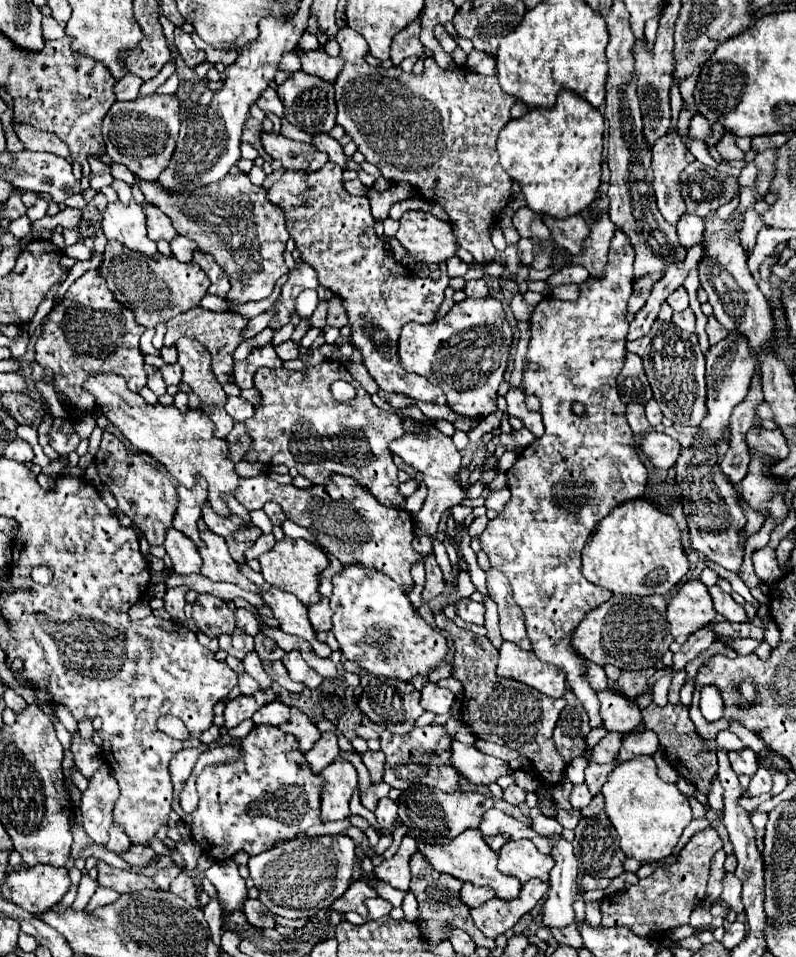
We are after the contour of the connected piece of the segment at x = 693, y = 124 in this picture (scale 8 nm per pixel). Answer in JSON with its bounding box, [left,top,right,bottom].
[688,113,712,141]

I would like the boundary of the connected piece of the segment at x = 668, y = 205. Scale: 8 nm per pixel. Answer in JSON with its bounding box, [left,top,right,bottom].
[652,129,694,225]

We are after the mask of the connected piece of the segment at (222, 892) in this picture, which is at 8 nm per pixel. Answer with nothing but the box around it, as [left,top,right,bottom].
[206,859,248,913]

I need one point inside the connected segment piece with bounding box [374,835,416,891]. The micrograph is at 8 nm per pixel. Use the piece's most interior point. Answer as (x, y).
(395, 871)

